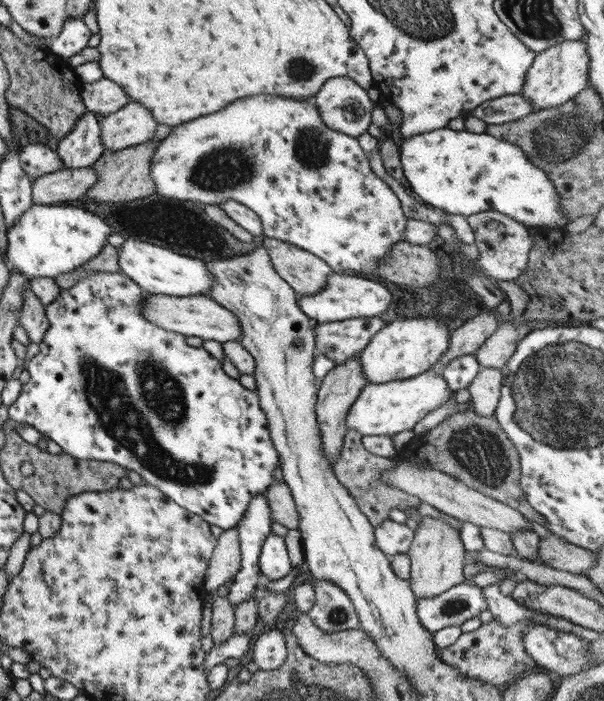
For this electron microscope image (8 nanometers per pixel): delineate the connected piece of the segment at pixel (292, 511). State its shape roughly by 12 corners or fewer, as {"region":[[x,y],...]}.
{"region":[[282,481],[265,492],[272,522],[299,530],[290,487]]}

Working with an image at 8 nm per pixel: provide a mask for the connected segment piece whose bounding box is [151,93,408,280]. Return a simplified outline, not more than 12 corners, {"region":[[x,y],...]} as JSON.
{"region":[[314,97],[175,126],[159,195],[382,280],[408,221]]}

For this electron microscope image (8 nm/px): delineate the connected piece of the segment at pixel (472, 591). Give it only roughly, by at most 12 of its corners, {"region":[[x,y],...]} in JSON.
{"region":[[465,582],[417,599],[420,624],[436,632],[488,609],[479,586]]}

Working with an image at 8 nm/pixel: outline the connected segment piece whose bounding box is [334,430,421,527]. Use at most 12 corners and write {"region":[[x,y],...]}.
{"region":[[349,430],[336,478],[374,527],[421,502],[381,474],[393,457],[368,452]]}

